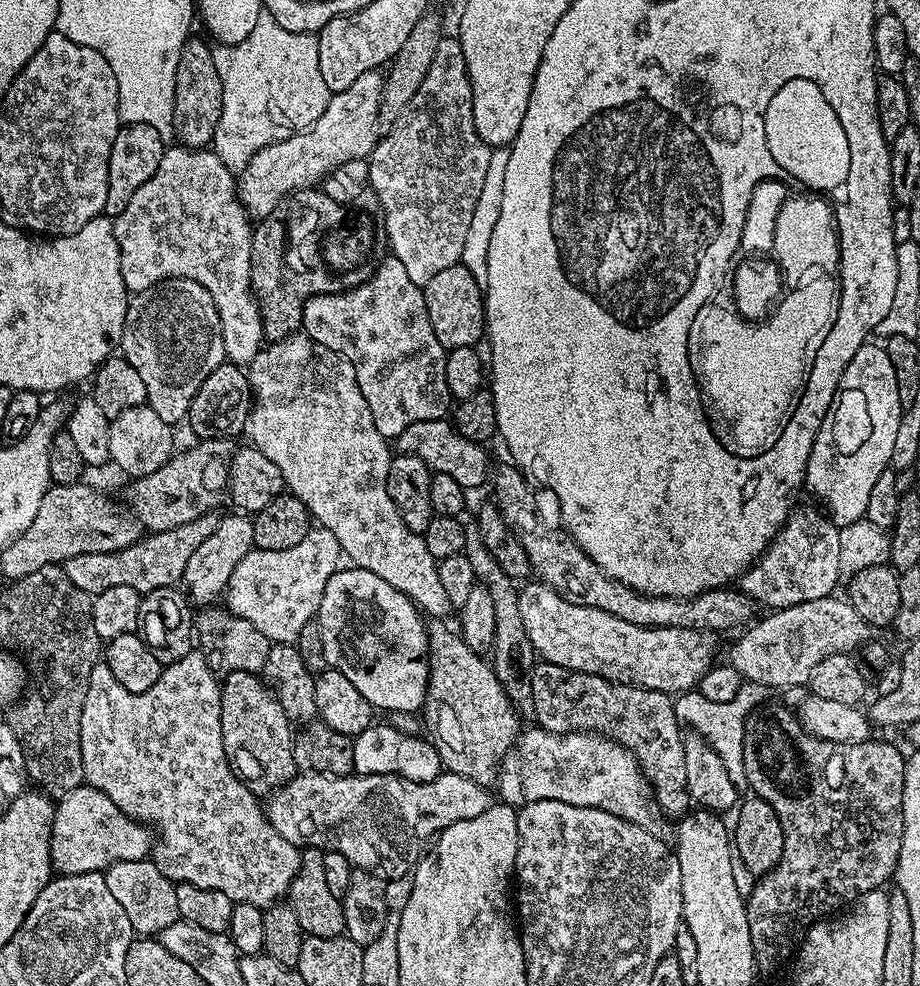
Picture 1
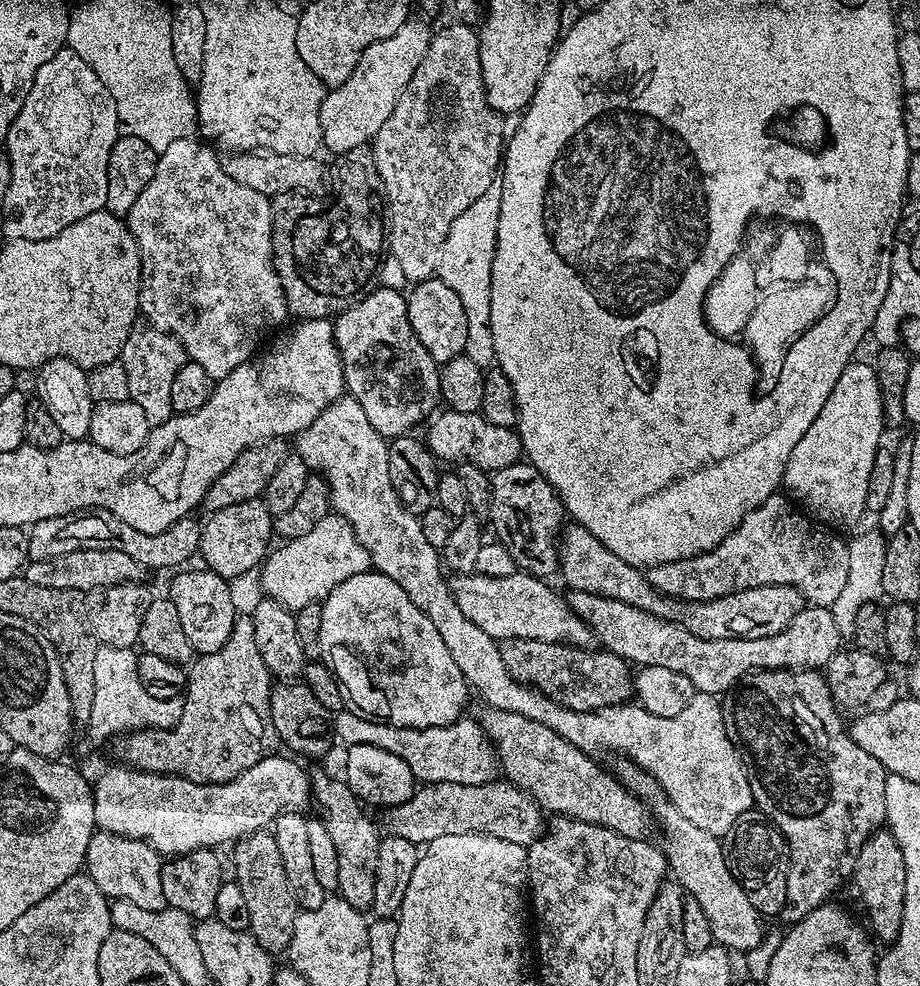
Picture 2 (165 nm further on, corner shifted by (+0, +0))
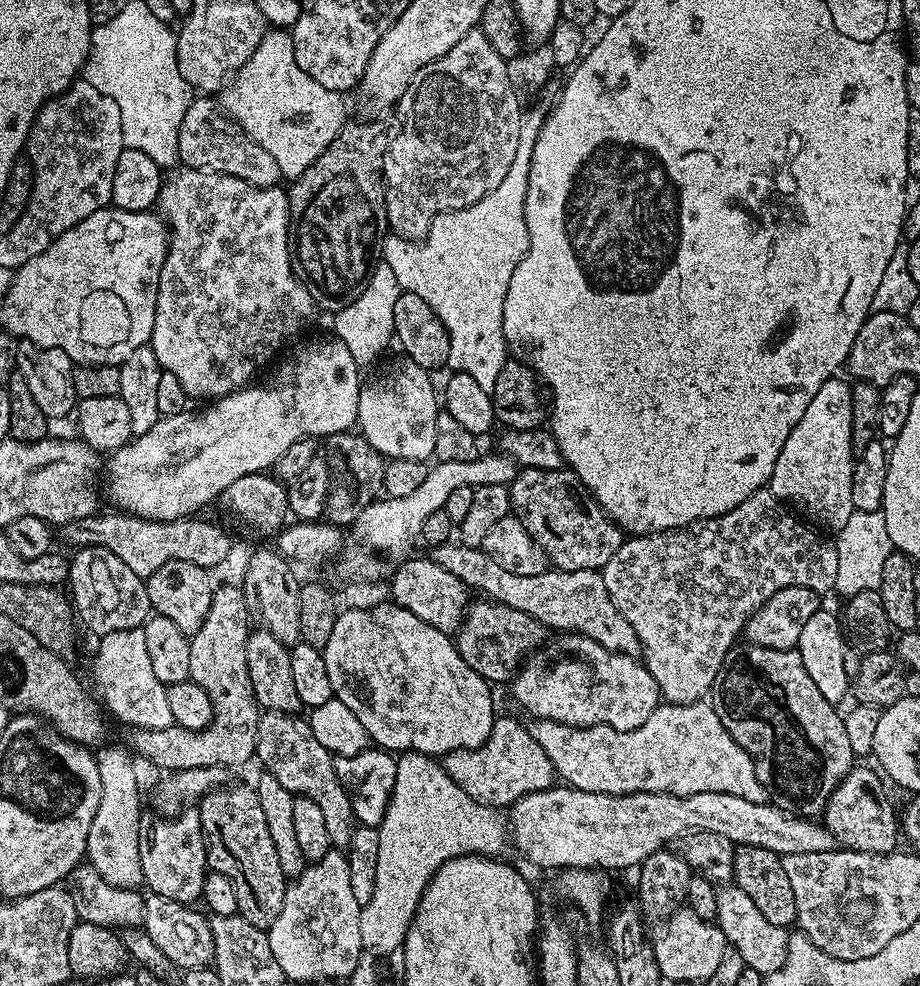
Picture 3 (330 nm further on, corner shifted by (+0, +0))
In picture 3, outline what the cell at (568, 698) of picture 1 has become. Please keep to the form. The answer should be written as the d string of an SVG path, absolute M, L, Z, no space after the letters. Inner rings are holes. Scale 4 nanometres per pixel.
M480 598L477 604L476 601L469 603L454 639L466 666L470 666L489 682L508 682L536 649L544 647L549 636L549 628L538 622L538 618L522 614L522 610L514 610L505 604L498 604L495 600Z

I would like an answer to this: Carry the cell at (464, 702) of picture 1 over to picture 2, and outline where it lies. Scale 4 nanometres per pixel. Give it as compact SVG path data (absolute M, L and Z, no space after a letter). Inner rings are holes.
M489 707L485 716L479 717L480 725L488 733L498 757L499 767L506 775L507 783L515 784L525 794L536 799L537 804L545 813L556 816L569 816L571 820L582 820L606 826L606 830L614 830L628 838L645 839L648 831L654 828L654 817L647 804L629 790L619 779L616 780L600 764L595 764L589 753L578 750L566 738L562 738L550 726L542 726L542 722L534 722L530 718L522 718L522 714L510 714L510 710Z

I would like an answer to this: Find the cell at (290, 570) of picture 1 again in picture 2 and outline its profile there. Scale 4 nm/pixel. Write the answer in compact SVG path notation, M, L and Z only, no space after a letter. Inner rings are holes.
M335 514L322 518L310 534L302 534L302 538L294 538L279 546L281 548L273 547L264 557L258 575L264 587L263 595L293 610L320 604L328 597L330 590L334 590L334 586L372 568L372 556L366 546L358 542L350 522Z

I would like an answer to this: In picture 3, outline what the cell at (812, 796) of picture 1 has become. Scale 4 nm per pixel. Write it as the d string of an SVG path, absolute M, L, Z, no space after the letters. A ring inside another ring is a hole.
M747 642L733 644L712 684L710 703L730 738L750 754L758 782L778 807L819 817L832 791L848 777L854 755L841 709L826 702L814 686L800 653Z

